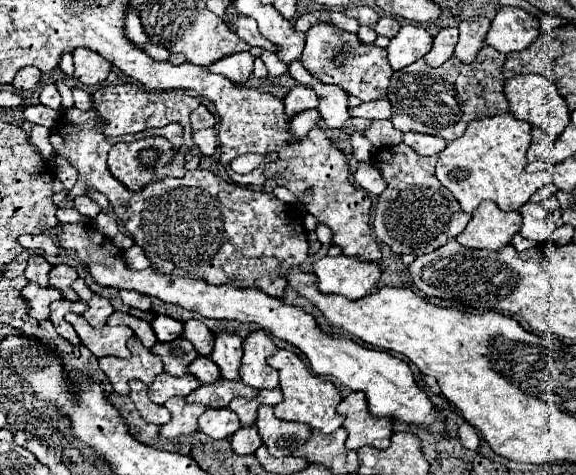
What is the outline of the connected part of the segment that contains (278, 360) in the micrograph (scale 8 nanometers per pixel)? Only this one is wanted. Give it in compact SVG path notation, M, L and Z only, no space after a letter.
M279 349L273 357L267 359L267 363L279 373L279 381L281 381L279 387L281 387L283 397L285 397L279 405L273 407L275 415L279 419L305 423L305 425L309 425L313 429L319 429L321 433L331 433L331 431L335 431L335 429L339 429L343 425L345 419L343 419L343 415L337 413L337 405L341 403L341 395L339 395L337 387L331 381L311 373L297 353Z

